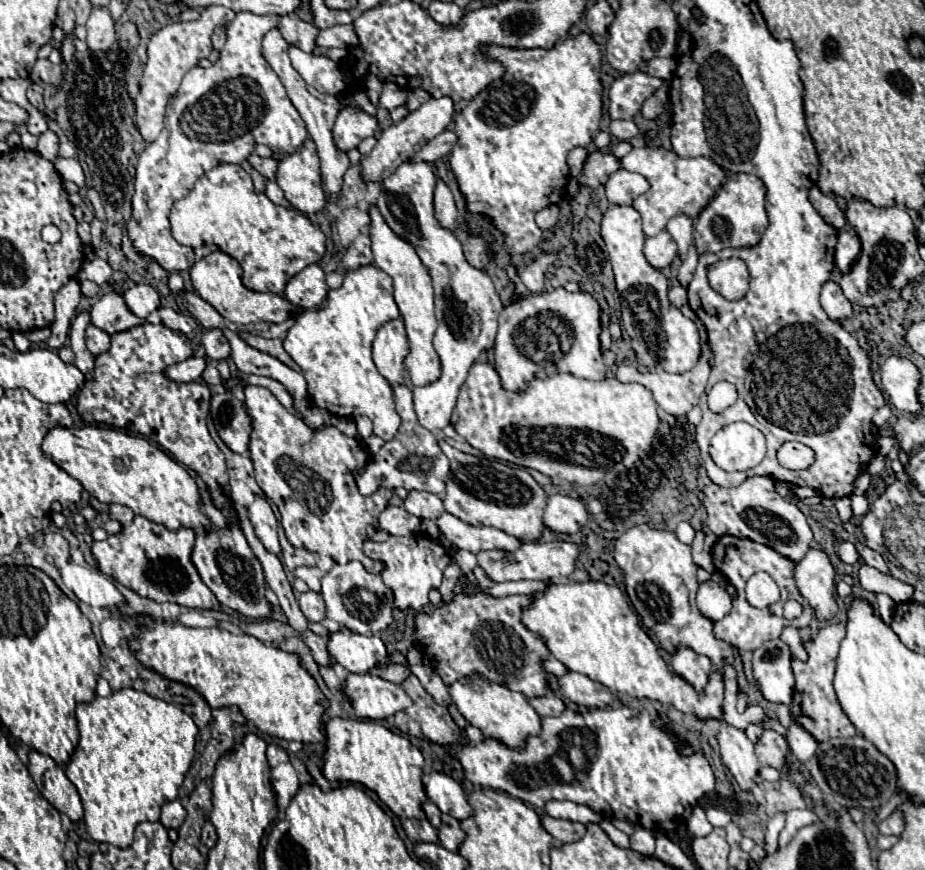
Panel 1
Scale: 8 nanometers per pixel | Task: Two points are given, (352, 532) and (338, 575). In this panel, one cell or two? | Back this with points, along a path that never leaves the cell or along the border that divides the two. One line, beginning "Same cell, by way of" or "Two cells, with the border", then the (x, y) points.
Two cells, with the border (336, 563), (340, 565), (345, 565), (352, 561), (359, 561), (363, 563), (363, 566), (371, 574), (380, 574)

